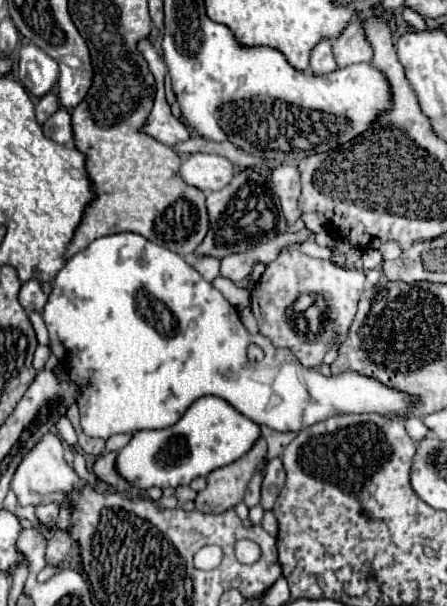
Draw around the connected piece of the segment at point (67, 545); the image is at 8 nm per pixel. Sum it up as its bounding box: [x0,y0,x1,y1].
[47,530,73,566]

